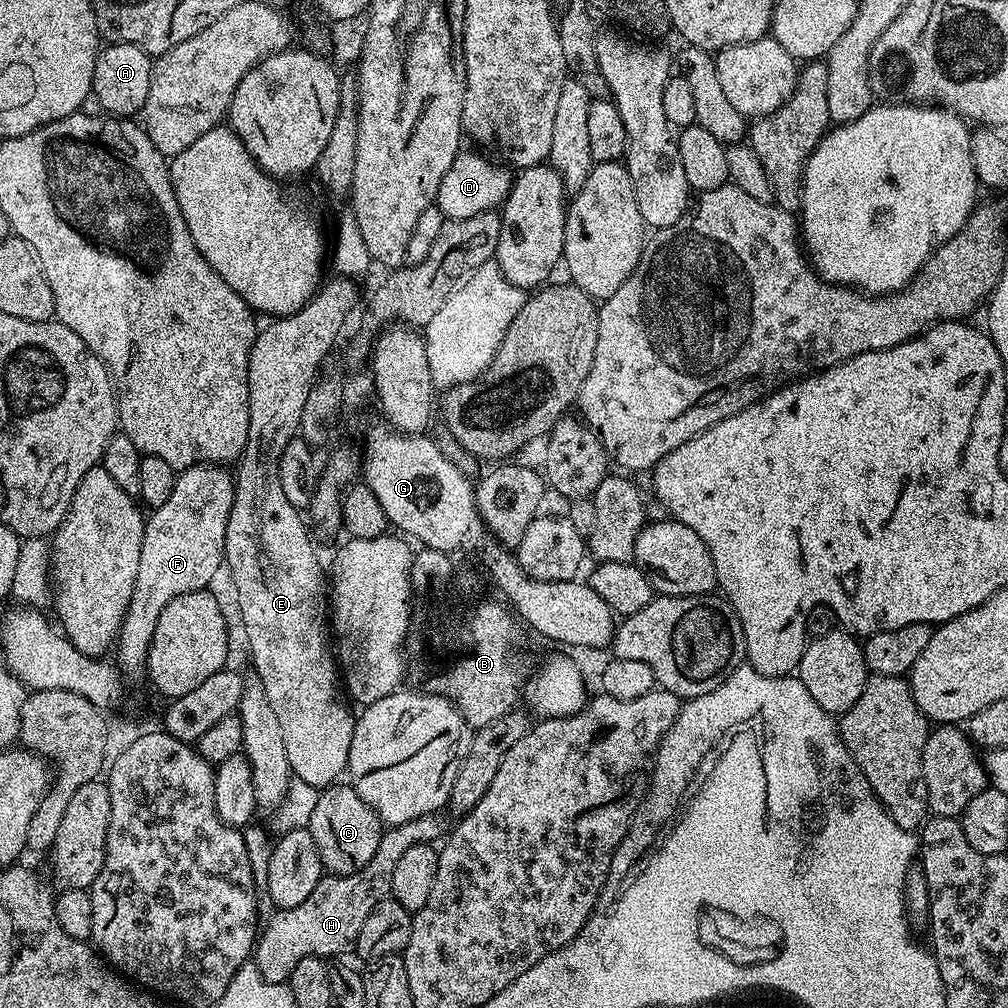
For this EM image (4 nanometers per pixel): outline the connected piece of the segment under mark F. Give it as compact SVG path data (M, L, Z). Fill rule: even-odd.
M196 464L193 468L185 468L176 477L176 485L174 486L174 494L170 494L170 499L162 506L158 506L151 513L152 517L147 517L144 525L144 536L140 540L142 546L142 554L138 557L138 578L134 582L134 594L130 598L130 606L124 615L124 624L120 627L120 635L118 637L118 649L120 648L120 660L118 664L125 673L136 672L145 667L148 663L148 651L150 650L150 642L154 638L154 626L158 626L158 618L162 614L162 610L166 610L166 606L170 606L170 602L174 602L174 598L178 598L182 594L190 594L191 592L202 592L207 589L210 578L213 573L217 572L218 566L225 563L224 547L226 546L226 528L230 518L230 510L234 506L234 496L236 494L236 481L233 473L227 467L217 466L214 464Z

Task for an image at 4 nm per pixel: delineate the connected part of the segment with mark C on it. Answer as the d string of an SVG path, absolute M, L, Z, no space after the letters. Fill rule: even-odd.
M337 782L320 792L307 825L308 833L314 838L314 846L318 846L325 873L334 876L345 876L362 870L362 866L374 858L384 829L379 814L366 806L362 798L358 798L348 782Z

